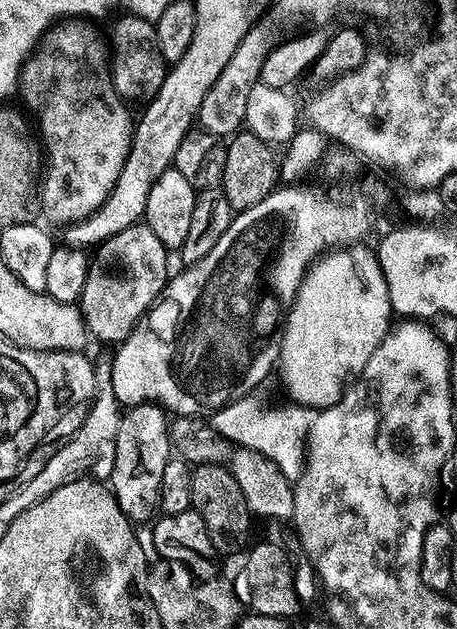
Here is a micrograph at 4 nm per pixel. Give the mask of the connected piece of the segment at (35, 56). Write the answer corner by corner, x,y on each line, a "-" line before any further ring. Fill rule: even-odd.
67,17
48,27
24,60
17,84
18,94
23,94
24,105
39,118
38,134
45,152
45,174
37,195
41,211
53,222
63,223
62,225
74,225
81,219
88,219
106,202
131,153
133,115
131,119
131,111
127,108
130,106
115,88
108,40
104,32
102,35
91,23
94,22
83,17

